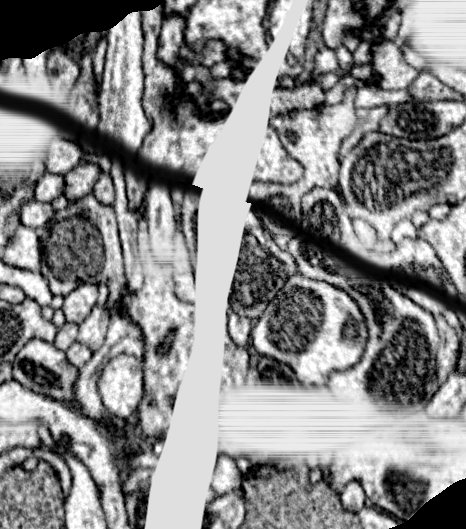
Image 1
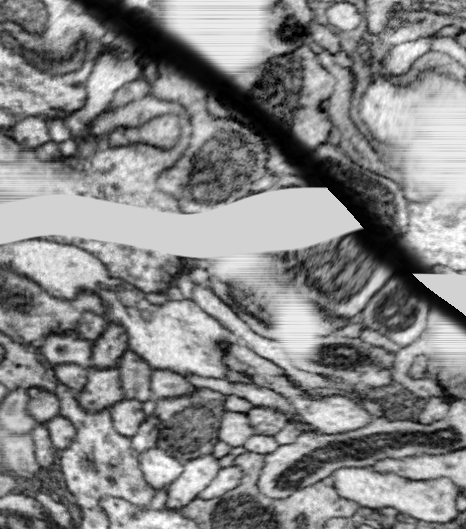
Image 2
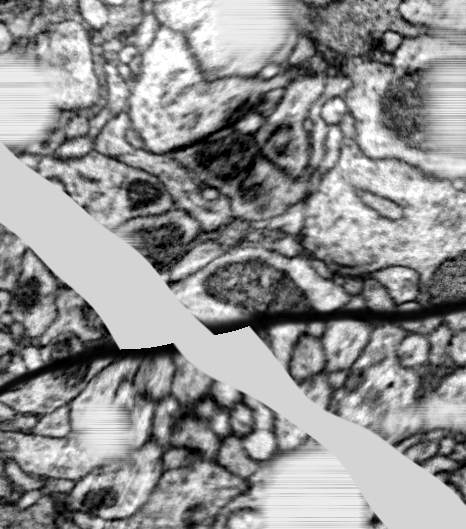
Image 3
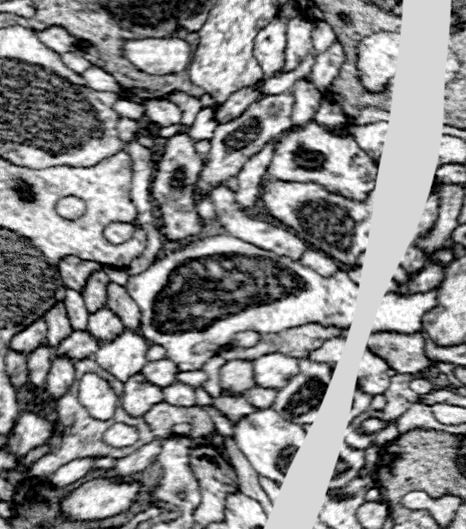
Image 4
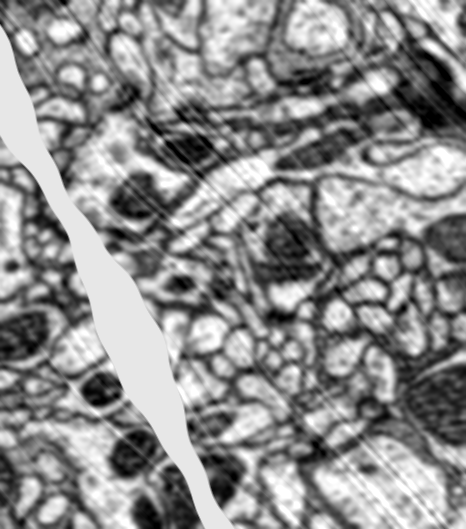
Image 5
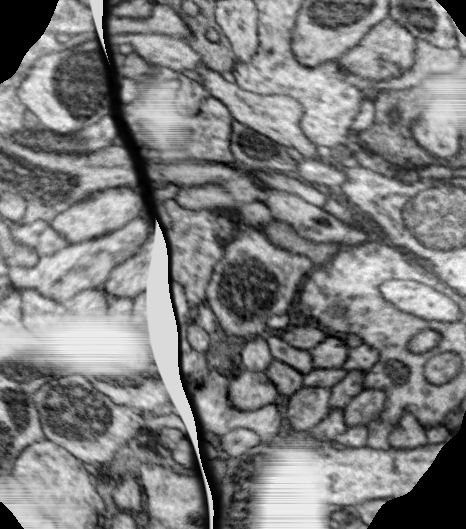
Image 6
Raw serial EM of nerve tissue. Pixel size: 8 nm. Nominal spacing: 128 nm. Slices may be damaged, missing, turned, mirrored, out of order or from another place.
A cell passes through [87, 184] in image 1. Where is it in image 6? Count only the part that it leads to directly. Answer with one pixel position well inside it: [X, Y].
[306, 338]

